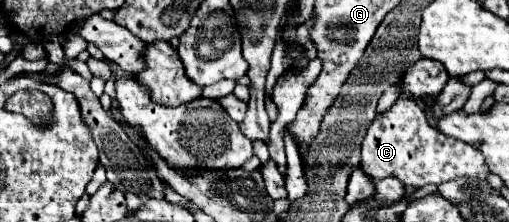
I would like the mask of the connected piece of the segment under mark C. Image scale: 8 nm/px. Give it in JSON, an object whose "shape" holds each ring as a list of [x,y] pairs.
{"shape":[[[399,97],[387,113],[375,117],[363,139],[361,153],[361,169],[369,173],[371,179],[395,175],[405,185],[413,187],[423,187],[427,183],[439,185],[457,177],[487,179],[489,175],[483,155],[475,147],[453,137],[445,137],[443,133],[437,133],[437,129],[427,123],[423,109],[409,97]]]}

